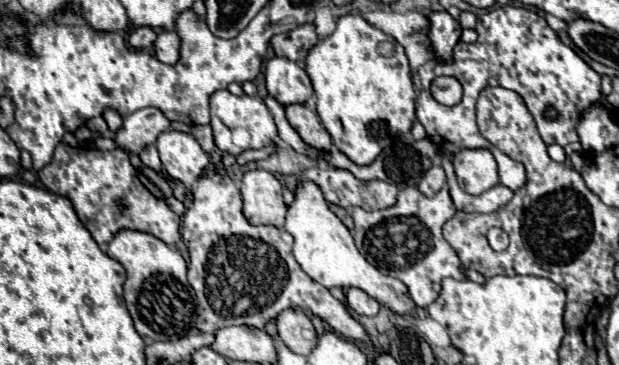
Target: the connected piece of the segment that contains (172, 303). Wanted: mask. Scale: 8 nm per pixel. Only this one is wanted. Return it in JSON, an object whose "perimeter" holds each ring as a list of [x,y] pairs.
{"perimeter":[[[120,230],[110,240],[106,254],[118,260],[126,270],[124,300],[140,336],[152,340],[178,340],[196,332],[196,294],[186,280],[186,262],[176,248],[166,246],[148,232]]]}

